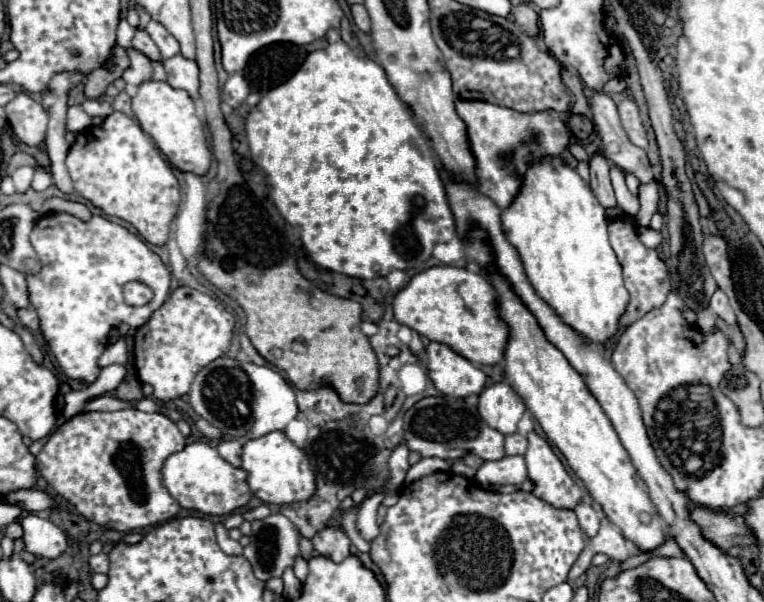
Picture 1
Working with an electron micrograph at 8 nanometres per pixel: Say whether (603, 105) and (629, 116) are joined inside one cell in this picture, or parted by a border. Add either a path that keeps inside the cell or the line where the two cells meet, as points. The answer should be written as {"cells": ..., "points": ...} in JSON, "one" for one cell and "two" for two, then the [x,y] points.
{"cells":"two","points":[[617,102],[620,120],[630,142],[646,149]]}

